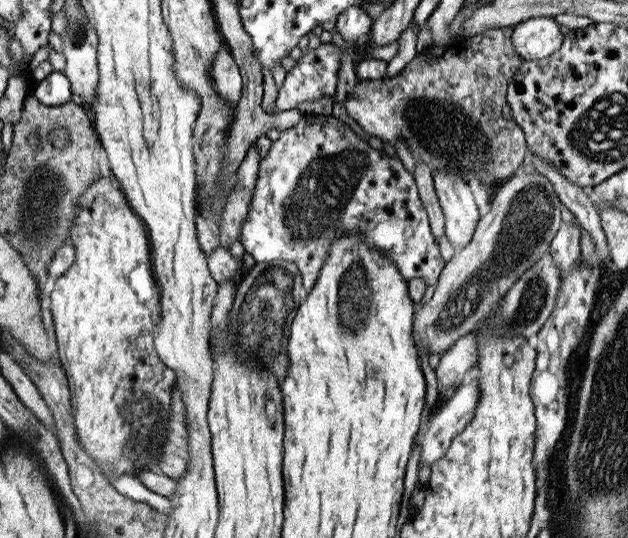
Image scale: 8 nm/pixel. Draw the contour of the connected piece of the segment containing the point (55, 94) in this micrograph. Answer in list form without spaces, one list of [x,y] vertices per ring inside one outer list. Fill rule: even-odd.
[[[53,70],[46,78],[35,83],[31,90],[31,96],[46,106],[60,106],[70,101],[72,94],[69,78],[59,70]]]

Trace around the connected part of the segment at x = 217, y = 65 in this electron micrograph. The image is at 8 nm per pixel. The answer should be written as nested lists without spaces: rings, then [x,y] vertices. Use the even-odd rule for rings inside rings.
[[[221,48],[211,64],[209,70],[211,83],[215,91],[226,100],[236,103],[242,94],[242,75],[234,58],[231,57],[228,49]]]

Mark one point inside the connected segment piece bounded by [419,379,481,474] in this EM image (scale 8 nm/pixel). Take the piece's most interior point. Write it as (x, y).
(449, 420)

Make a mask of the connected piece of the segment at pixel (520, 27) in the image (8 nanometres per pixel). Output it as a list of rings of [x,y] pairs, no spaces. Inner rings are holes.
[[[552,17],[530,18],[513,27],[512,42],[524,61],[540,60],[554,54],[564,42],[561,25]]]

